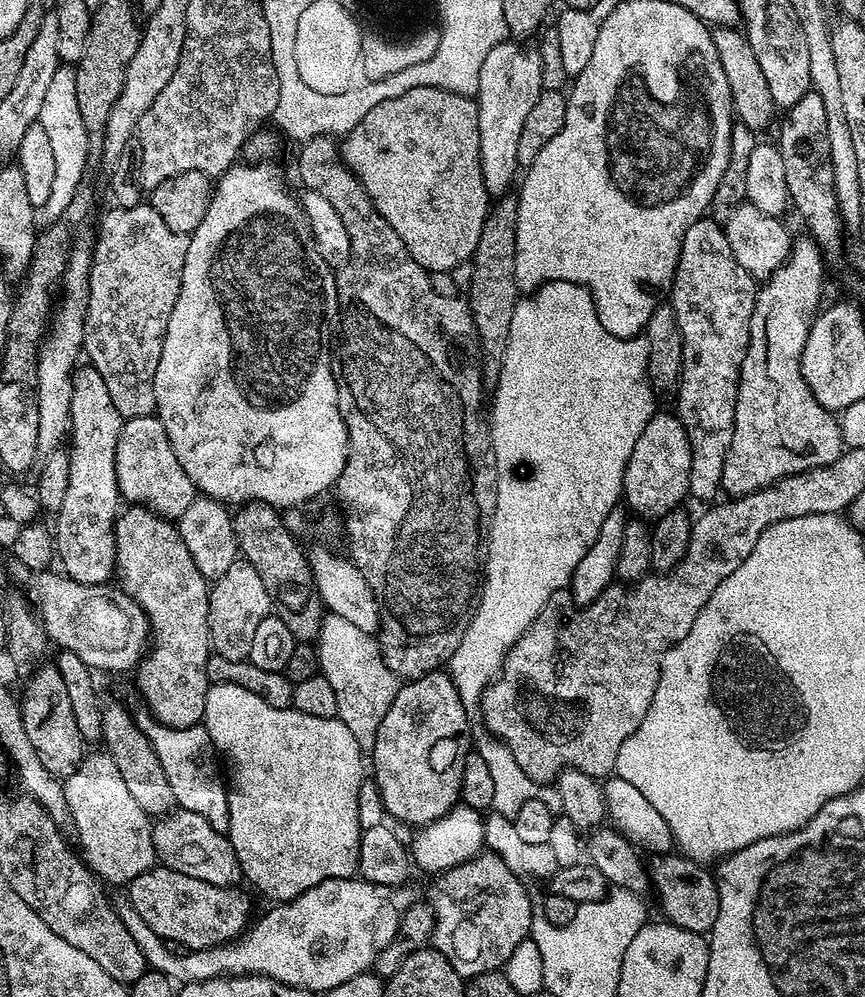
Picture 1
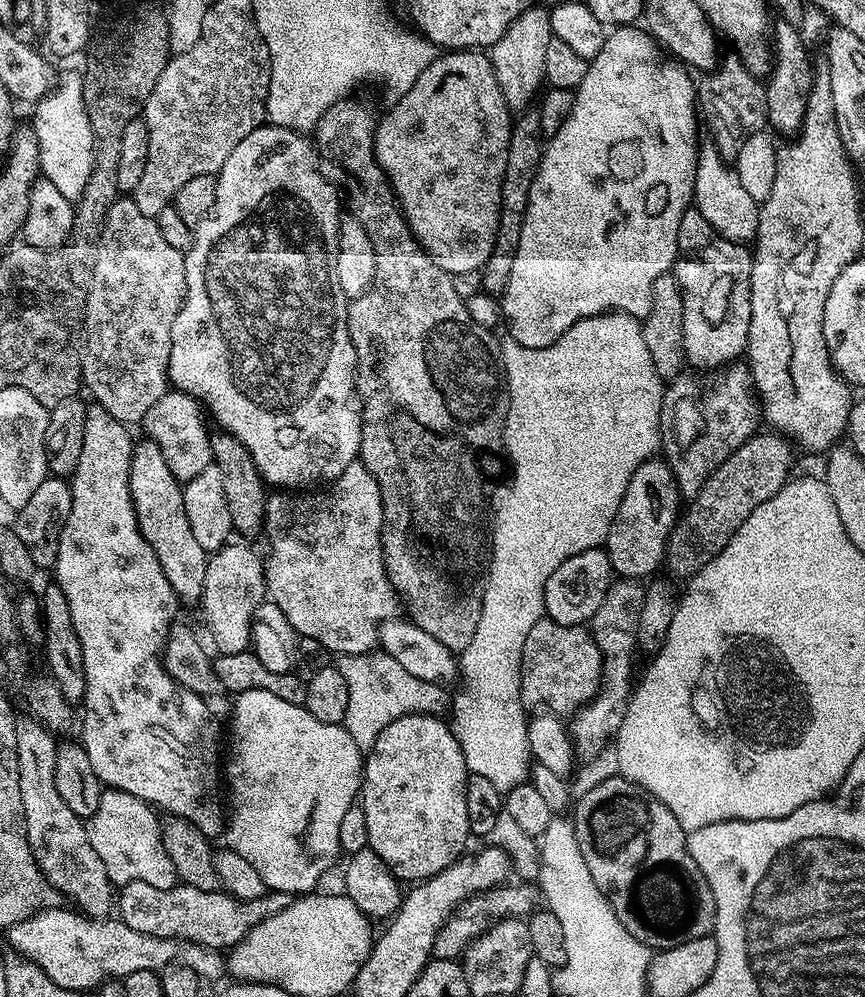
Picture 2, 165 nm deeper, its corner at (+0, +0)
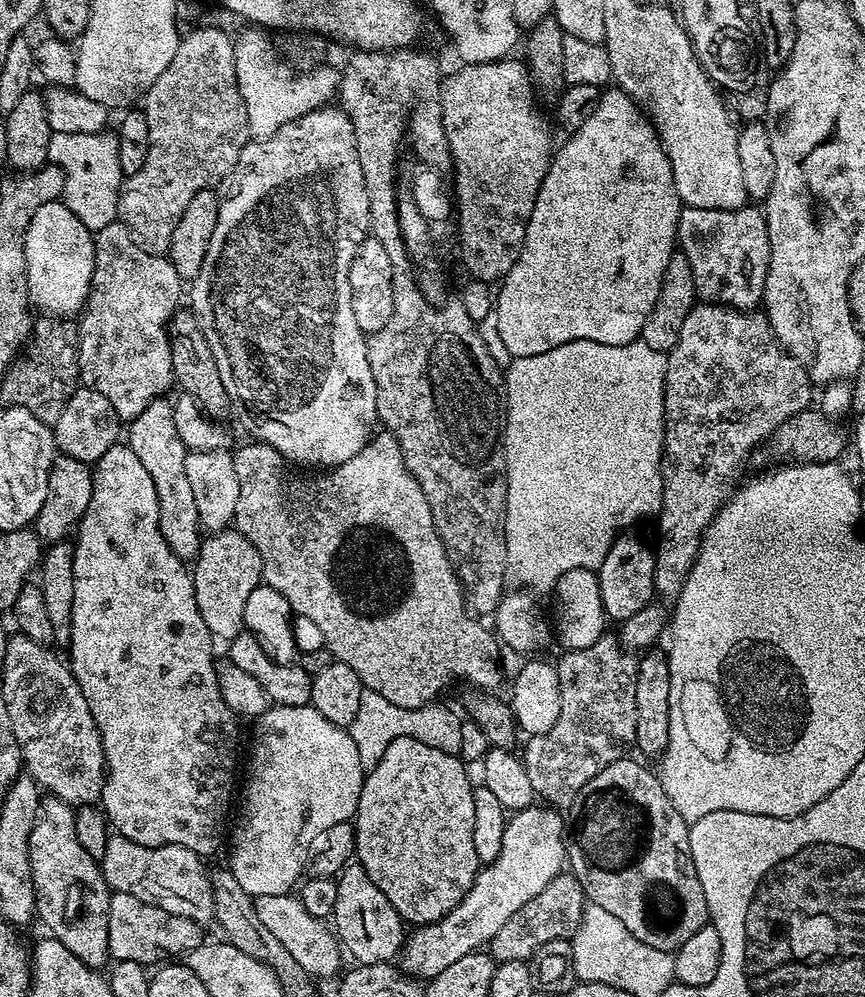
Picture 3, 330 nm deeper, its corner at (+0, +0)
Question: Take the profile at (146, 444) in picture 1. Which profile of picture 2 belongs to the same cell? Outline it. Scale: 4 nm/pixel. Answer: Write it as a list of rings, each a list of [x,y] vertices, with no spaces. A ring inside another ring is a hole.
[[[169,390],[162,398],[158,398],[158,402],[150,406],[150,410],[143,418],[143,435],[154,441],[158,450],[162,450],[162,458],[166,458],[166,466],[170,466],[174,478],[178,481],[187,482],[190,478],[198,478],[198,474],[202,474],[206,466],[213,464],[212,436],[203,419],[205,420],[205,417],[202,415],[200,401],[185,392],[175,390]]]

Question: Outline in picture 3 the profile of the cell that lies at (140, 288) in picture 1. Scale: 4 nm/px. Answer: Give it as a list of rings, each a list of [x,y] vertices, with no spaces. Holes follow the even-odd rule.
[[[122,223],[102,226],[102,230],[95,233],[94,239],[96,261],[92,288],[88,292],[87,305],[79,317],[80,324],[78,323],[80,384],[98,390],[98,394],[105,396],[110,406],[114,406],[121,421],[130,422],[138,414],[142,414],[142,410],[146,410],[150,402],[161,399],[168,387],[173,387],[168,324],[181,307],[182,281],[167,255],[146,251]]]

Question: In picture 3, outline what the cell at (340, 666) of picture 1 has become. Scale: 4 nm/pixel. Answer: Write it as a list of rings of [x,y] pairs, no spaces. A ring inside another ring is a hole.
[[[366,690],[362,694],[358,718],[354,718],[350,729],[354,746],[358,746],[358,762],[362,762],[365,770],[378,766],[382,754],[386,754],[386,746],[390,746],[394,738],[418,738],[418,742],[426,742],[426,746],[434,746],[434,750],[459,753],[462,746],[461,717],[456,717],[446,705],[440,703],[423,704],[421,708],[403,708],[386,702],[382,694]]]

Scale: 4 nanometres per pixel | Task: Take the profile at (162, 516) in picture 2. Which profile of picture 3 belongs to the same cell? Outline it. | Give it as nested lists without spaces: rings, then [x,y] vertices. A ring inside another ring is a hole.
[[[161,398],[150,402],[150,406],[146,406],[146,410],[142,410],[142,414],[138,414],[127,425],[126,443],[134,450],[134,454],[138,454],[138,462],[146,466],[154,482],[154,490],[158,490],[158,518],[162,538],[166,538],[166,546],[170,546],[170,550],[174,550],[180,560],[195,561],[202,543],[202,529],[198,506],[194,502],[194,490],[186,478],[186,458],[189,451],[184,447],[182,438],[178,438],[172,400]]]

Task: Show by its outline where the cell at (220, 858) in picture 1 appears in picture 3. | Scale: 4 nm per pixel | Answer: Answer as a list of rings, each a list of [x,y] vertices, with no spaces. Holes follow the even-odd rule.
[[[266,894],[255,897],[255,901],[258,918],[266,925],[266,930],[271,930],[274,938],[278,938],[282,946],[290,950],[294,962],[298,962],[302,970],[306,970],[314,978],[335,977],[341,971],[342,945],[335,931],[325,921],[314,918],[312,908],[304,905],[296,894]]]

